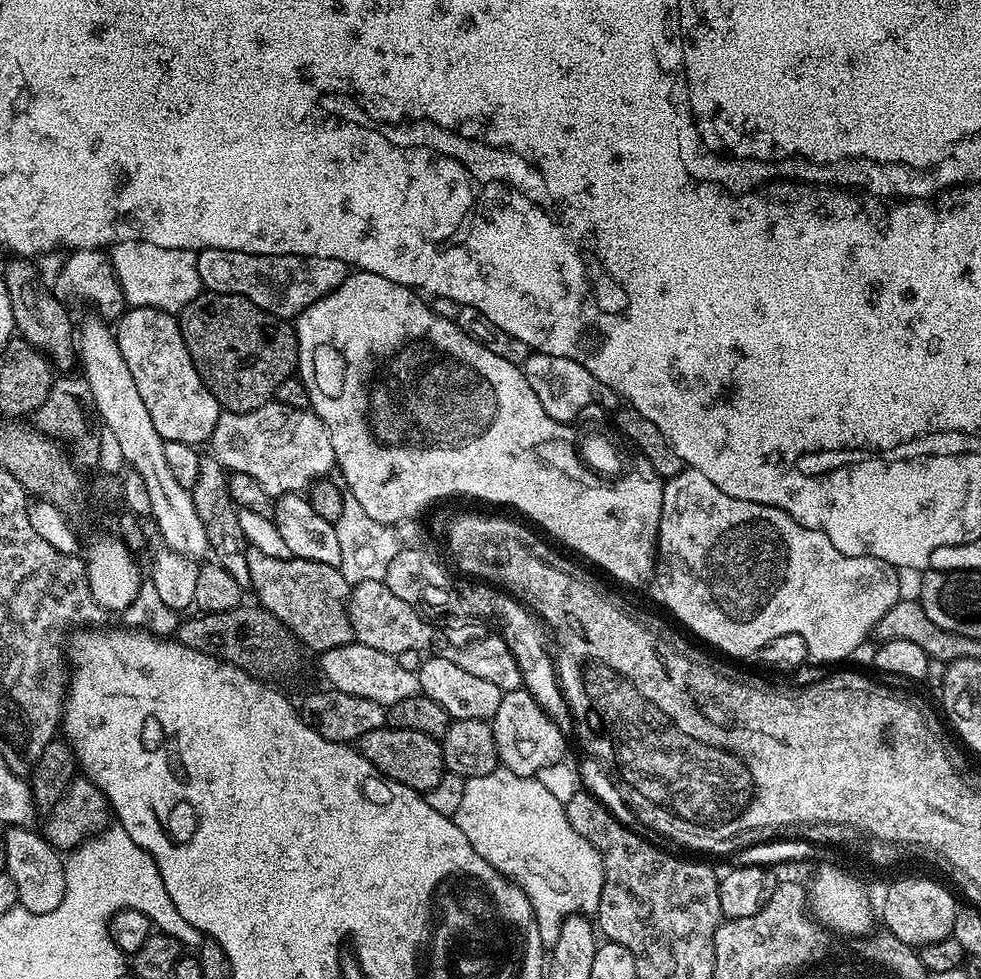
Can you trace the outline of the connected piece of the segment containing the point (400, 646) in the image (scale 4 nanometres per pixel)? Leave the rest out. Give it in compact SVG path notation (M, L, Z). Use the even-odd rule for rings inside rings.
M366 580L353 585L346 607L357 643L395 656L405 650L422 652L431 647L434 630L420 616L420 610L411 602L395 596L381 580Z

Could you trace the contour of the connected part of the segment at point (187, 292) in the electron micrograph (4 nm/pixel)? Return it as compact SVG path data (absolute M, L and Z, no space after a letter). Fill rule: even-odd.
M123 240L110 248L112 268L133 308L160 308L175 314L182 303L196 292L198 266L196 252L190 248L163 248L145 240Z

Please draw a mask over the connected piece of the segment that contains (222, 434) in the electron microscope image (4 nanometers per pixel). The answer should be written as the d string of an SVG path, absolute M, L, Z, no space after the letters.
M276 403L259 404L249 412L221 411L210 441L210 454L223 468L258 478L273 498L307 489L315 478L327 477L336 463L323 420L311 410Z

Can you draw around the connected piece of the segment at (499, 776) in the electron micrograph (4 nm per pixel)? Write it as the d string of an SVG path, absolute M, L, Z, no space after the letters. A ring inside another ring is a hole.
M497 770L492 773L484 774L482 777L470 777L465 779L464 789L462 790L462 806L458 806L454 817L456 823L461 826L476 824L476 836L474 832L476 853L488 863L488 867L493 868L494 871L511 880L512 883L517 884L524 891L536 915L538 934L542 938L542 942L545 946L555 944L558 934L562 930L562 922L567 916L595 913L598 902L602 898L602 886L604 885L604 860L600 857L600 851L598 851L589 840L582 838L582 834L578 834L578 830L574 830L574 826L570 826L570 818L566 818L564 806L564 802L554 798L554 795L550 794L550 791L546 790L545 786L542 786L541 782L535 778L531 776L519 776L507 770Z

